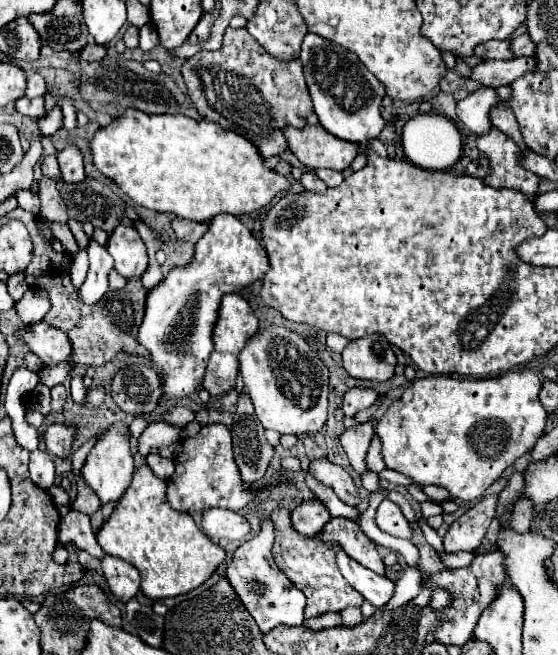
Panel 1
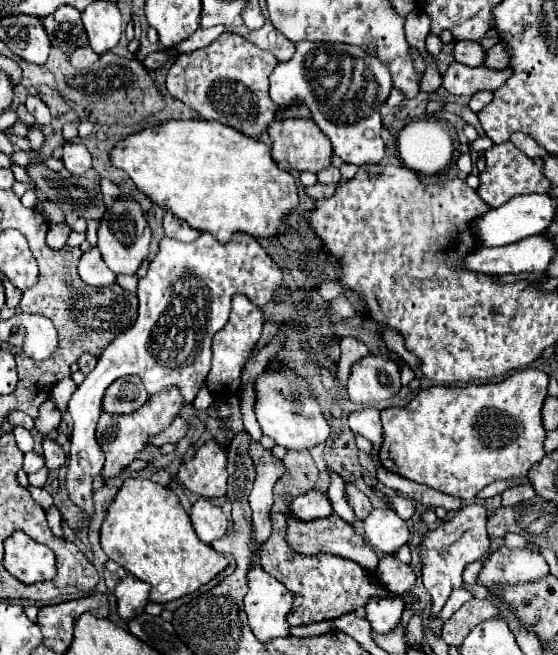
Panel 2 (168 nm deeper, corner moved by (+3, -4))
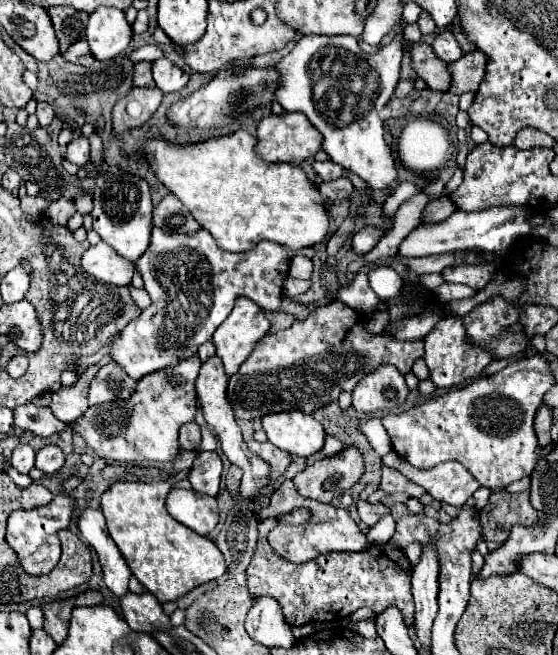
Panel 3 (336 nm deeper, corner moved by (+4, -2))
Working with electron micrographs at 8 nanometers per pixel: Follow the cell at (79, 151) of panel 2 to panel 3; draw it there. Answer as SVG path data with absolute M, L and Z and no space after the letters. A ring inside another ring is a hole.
M74 138L66 146L66 158L72 164L84 168L90 162L90 144L88 144L88 138Z

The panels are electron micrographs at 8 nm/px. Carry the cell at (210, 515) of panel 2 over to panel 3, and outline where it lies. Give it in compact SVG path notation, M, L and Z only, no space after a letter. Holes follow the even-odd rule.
M172 488L168 494L168 512L200 536L210 536L220 522L216 498L198 494L194 490Z

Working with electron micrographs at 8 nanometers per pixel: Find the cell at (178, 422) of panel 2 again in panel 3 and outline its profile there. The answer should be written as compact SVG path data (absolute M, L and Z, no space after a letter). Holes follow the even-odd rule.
M188 422L180 428L180 436L178 436L178 444L184 450L194 450L200 446L200 426L196 422Z

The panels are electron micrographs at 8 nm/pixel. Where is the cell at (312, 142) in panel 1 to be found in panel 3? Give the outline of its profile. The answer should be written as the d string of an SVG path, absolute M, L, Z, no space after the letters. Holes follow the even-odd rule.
M270 114L264 116L258 124L258 146L256 152L268 160L268 162L292 162L292 164L300 164L306 162L310 158L314 158L314 154L320 150L320 132L316 132L316 128L312 128L312 124L308 124L308 118L304 114Z

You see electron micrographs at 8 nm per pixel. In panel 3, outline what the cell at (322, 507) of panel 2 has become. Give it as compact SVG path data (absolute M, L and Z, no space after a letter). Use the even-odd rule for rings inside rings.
M346 448L334 458L324 458L294 476L294 486L304 498L330 504L342 490L350 490L362 476L364 462L358 448Z

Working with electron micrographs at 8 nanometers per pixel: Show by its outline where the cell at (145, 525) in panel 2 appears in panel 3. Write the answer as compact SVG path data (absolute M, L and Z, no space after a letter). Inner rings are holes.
M116 482L102 494L102 512L110 538L116 542L138 582L152 592L160 604L178 600L192 588L216 580L226 572L226 560L210 538L184 528L166 510L172 482Z

